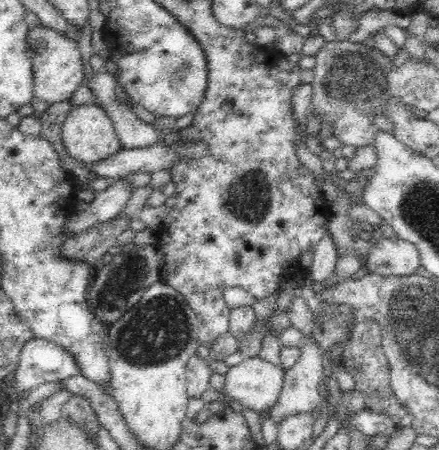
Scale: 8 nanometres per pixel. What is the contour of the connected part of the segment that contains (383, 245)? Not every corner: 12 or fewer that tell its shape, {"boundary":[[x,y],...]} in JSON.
{"boundary":[[395,237],[373,238],[361,271],[414,274],[420,251]]}

